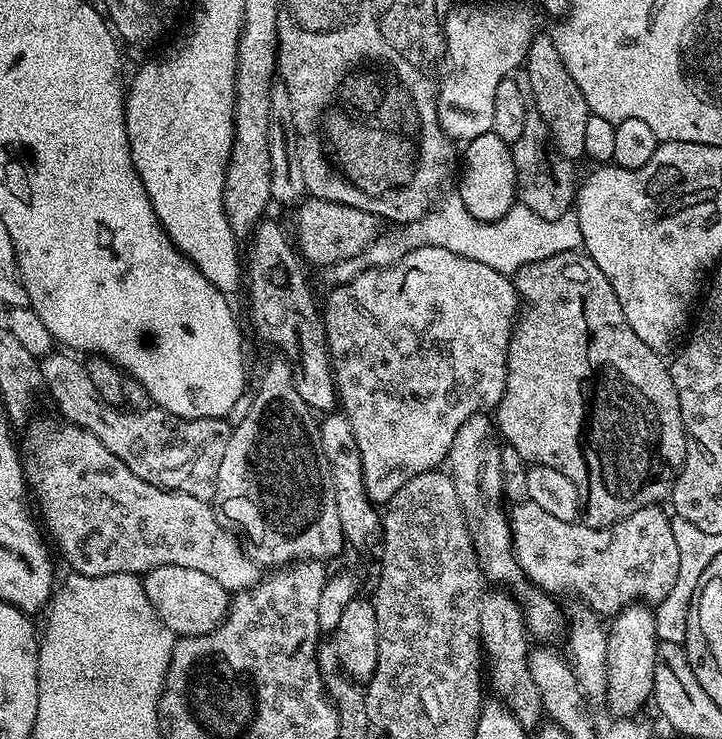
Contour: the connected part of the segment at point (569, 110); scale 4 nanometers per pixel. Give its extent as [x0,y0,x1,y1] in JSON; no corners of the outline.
[526,35,590,161]

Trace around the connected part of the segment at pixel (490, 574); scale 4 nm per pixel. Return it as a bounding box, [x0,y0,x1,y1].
[446,414,526,584]

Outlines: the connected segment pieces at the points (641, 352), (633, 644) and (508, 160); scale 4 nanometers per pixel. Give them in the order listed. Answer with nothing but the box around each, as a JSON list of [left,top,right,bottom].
[[494,250,686,528],[604,602,658,718],[458,131,516,220]]

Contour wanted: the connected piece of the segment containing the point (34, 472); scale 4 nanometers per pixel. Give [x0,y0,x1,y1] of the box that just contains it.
[22,418,262,594]

